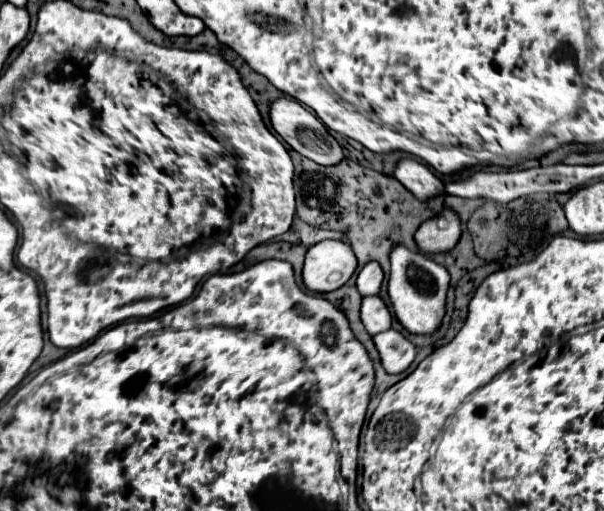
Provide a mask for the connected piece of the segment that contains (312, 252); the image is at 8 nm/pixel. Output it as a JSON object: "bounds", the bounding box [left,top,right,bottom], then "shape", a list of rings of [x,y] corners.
{"bounds":[302,241,356,293],"shape":[[[320,241],[306,253],[302,281],[306,289],[328,293],[342,287],[356,269],[356,255],[346,241]]]}

